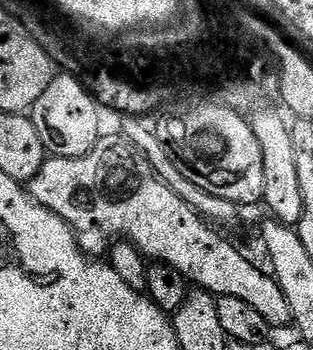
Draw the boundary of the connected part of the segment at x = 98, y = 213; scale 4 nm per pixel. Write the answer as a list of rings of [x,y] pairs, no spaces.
[[[104,136],[86,156],[49,157],[42,164],[38,176],[34,176],[31,182],[27,183],[26,189],[33,200],[57,214],[72,229],[77,244],[85,254],[107,255],[115,243],[123,240],[136,246],[145,259],[165,262],[178,268],[178,272],[182,272],[182,276],[187,278],[193,287],[208,290],[217,298],[234,296],[252,305],[270,328],[292,326],[290,303],[286,301],[286,295],[282,293],[275,277],[268,272],[263,274],[238,247],[231,246],[222,235],[215,234],[220,232],[213,229],[200,215],[195,214],[190,204],[182,200],[182,196],[170,192],[165,182],[153,176],[147,160],[133,143],[131,146],[120,138]]]

